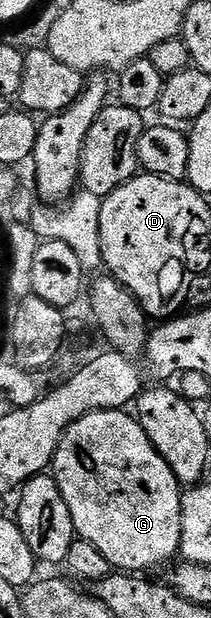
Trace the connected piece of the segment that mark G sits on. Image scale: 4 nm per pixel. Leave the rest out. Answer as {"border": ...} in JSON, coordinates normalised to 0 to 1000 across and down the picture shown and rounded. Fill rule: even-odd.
{"border":[[[592,663],[436,667],[360,680],[308,697],[299,709],[280,715],[270,731],[251,738],[242,767],[265,773],[280,793],[299,793],[299,807],[318,812],[318,825],[336,825],[351,862],[379,872],[431,877],[431,883],[455,883],[483,893],[488,903],[507,903],[507,909],[536,913],[540,921],[597,929],[687,929],[701,927],[701,919],[744,919],[758,913],[782,911],[796,914],[825,905],[815,900],[834,901],[853,895],[858,866],[867,864],[867,838],[858,837],[867,786],[829,773],[810,754],[791,754],[791,748],[773,748],[773,741],[735,728],[735,722],[716,722],[716,709],[697,709],[697,702],[678,696],[678,689],[649,681],[645,672],[616,670]]]}

